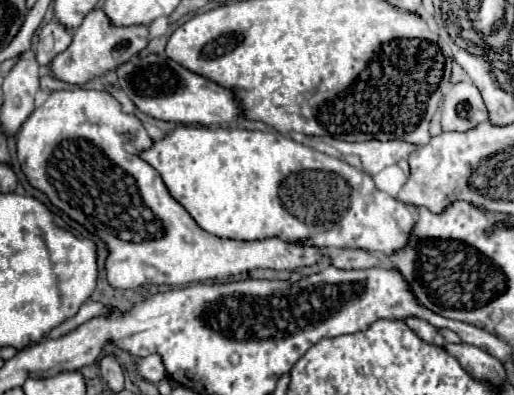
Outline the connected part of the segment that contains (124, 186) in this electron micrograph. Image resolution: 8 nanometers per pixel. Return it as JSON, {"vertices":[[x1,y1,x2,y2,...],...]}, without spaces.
{"vertices":[[71,89,51,93,49,99,29,115,17,135,17,159,21,161,21,169,31,187,45,193,53,207,83,225,91,235,99,237,107,245,109,255,105,261,105,269,111,287,137,289,149,283,185,285,207,279,225,279,259,267,295,271,299,267,331,261,331,257,315,245,287,243,279,237,267,237,259,241,235,241,221,239,203,231,193,221,193,217,169,195,159,173,141,157,125,149,147,149,149,145,151,137,145,133,141,121,135,115,123,113,119,101,113,95,95,89]]}

